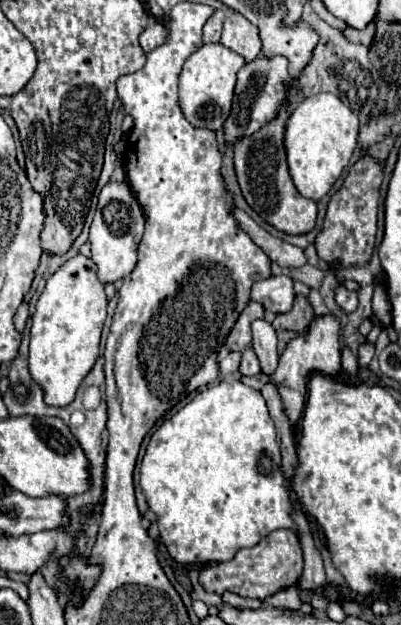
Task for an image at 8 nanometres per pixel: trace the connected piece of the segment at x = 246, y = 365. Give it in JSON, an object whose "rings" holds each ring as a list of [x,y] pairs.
{"rings":[[[252,349],[242,353],[242,363],[240,363],[240,373],[242,375],[258,375],[260,373],[260,363],[258,357]]]}

